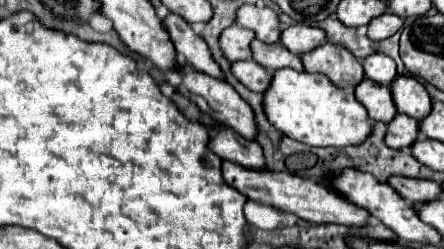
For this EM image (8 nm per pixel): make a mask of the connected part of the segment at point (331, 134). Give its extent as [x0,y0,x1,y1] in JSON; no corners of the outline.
[262,67,372,147]

